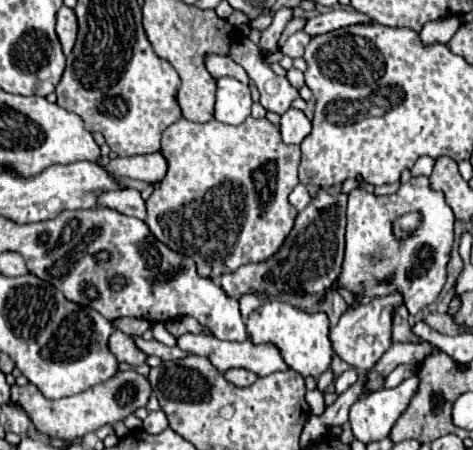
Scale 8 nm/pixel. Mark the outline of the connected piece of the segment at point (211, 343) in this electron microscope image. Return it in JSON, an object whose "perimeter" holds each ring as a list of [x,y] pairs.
{"perimeter":[[[186,333],[178,337],[178,347],[184,349],[186,353],[206,357],[222,373],[232,367],[242,367],[264,377],[286,369],[286,363],[282,363],[278,349],[270,347],[270,343],[254,347],[250,339],[242,343],[230,343],[230,341],[220,341],[216,337]]]}

